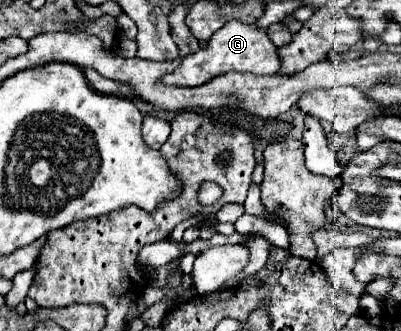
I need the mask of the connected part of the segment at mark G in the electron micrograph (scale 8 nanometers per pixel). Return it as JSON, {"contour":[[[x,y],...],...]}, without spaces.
{"contour":[[[229,20],[223,28],[215,32],[215,36],[207,42],[205,48],[199,48],[195,54],[189,54],[173,74],[167,74],[163,78],[163,82],[171,86],[199,86],[231,70],[251,74],[279,74],[279,68],[281,60],[277,54],[277,46],[269,40],[267,30],[239,20]]]}

